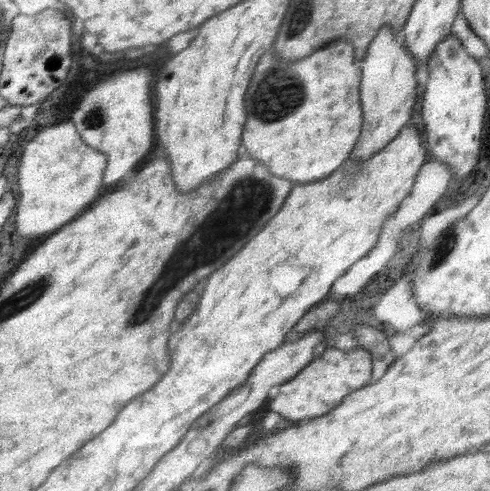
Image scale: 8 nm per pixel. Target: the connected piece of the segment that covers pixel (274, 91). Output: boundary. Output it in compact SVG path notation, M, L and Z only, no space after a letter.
M344 39L332 42L332 44L326 45L323 49L317 50L316 54L310 54L308 58L302 58L302 60L285 61L280 60L275 55L275 50L270 48L262 57L259 58L259 64L256 65L256 78L252 79L252 90L248 92L248 126L244 125L244 146L242 153L250 155L252 158L260 159L272 174L279 176L280 178L290 179L294 185L308 184L316 181L324 180L326 177L330 177L336 169L339 169L343 162L346 161L352 154L358 138L361 136L363 128L363 105L361 85L363 78L362 62L360 60L354 60L354 45L346 42Z

